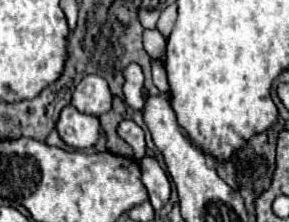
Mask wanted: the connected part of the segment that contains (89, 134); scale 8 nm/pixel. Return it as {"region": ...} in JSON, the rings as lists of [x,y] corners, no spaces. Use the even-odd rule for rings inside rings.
{"region":[[[68,105],[60,113],[58,133],[70,147],[88,149],[100,137],[100,121],[98,117],[80,113],[74,105]]]}

